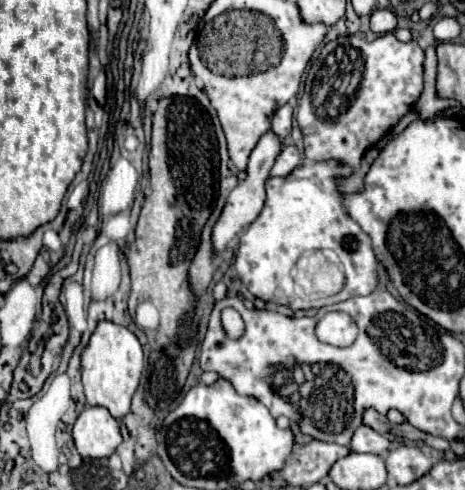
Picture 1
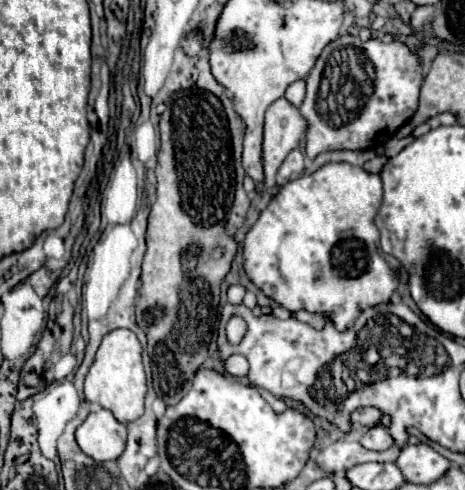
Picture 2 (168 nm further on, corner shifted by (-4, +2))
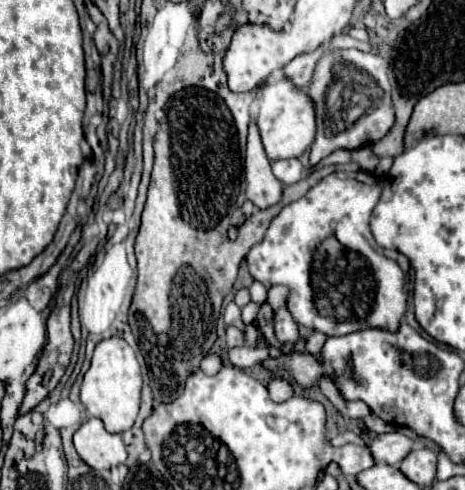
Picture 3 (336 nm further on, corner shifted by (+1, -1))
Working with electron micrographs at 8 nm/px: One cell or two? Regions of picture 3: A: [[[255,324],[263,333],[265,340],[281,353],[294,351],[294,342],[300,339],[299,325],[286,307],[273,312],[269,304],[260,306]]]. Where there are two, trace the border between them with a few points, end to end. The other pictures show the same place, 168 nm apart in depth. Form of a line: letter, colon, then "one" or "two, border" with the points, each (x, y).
A: two, border (275, 312), (273, 314), (274, 335), (282, 342), (288, 340), (293, 343)

